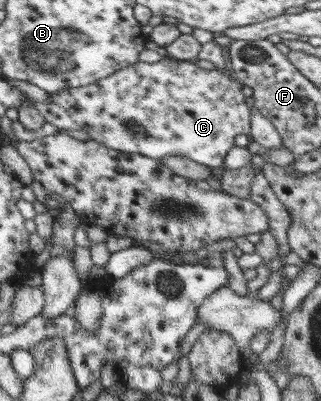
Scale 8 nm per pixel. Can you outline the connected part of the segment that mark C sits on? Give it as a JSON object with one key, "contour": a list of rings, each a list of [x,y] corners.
{"contour":[[[163,57],[160,62],[136,64],[117,70],[87,86],[67,87],[49,94],[45,101],[31,99],[32,106],[58,133],[85,130],[95,142],[129,154],[142,154],[160,161],[167,155],[191,158],[209,168],[224,168],[223,159],[235,145],[235,136],[250,134],[253,107],[243,95],[243,82],[223,68],[205,70],[194,62]]]}

